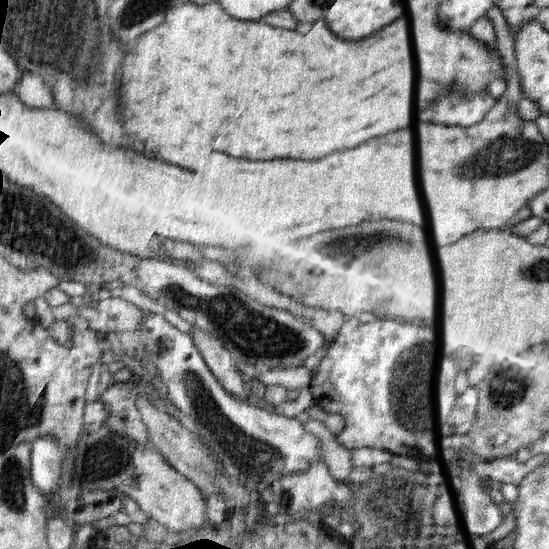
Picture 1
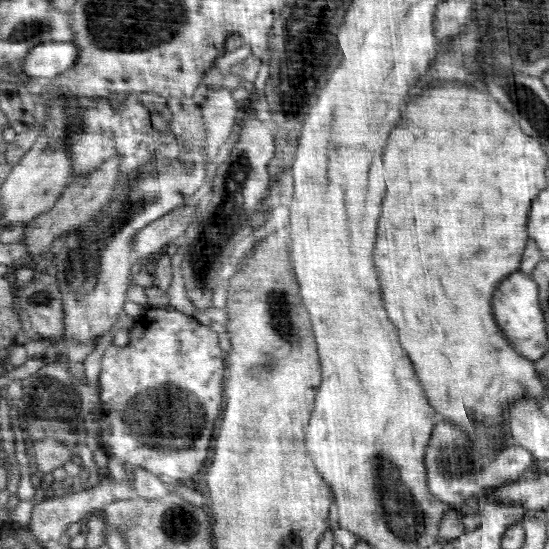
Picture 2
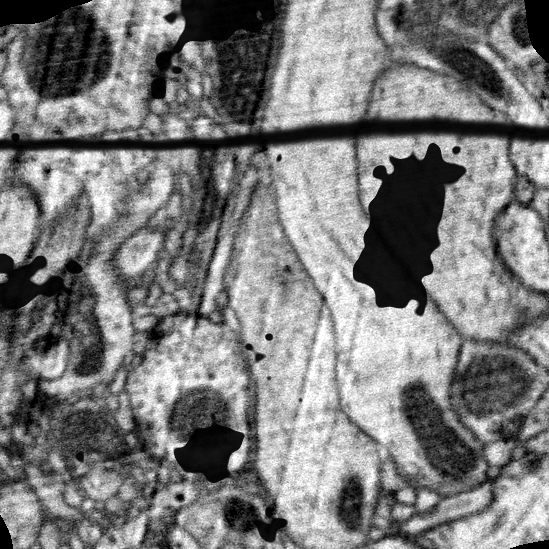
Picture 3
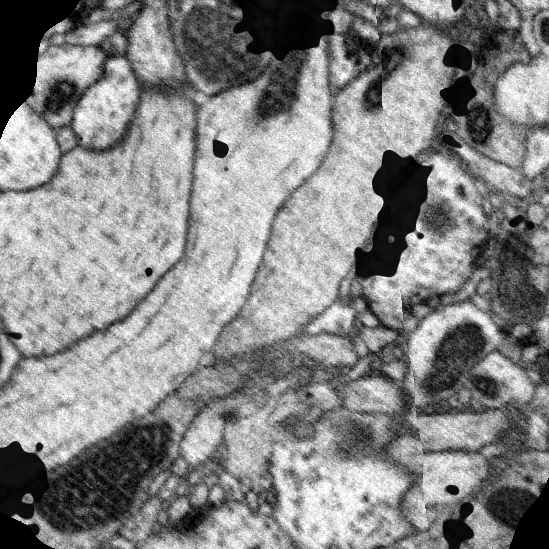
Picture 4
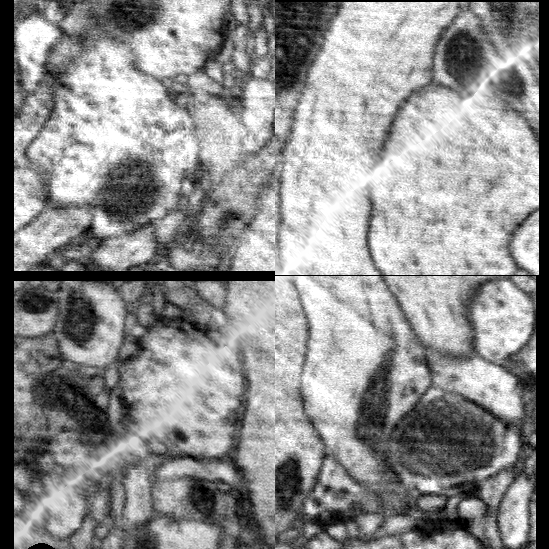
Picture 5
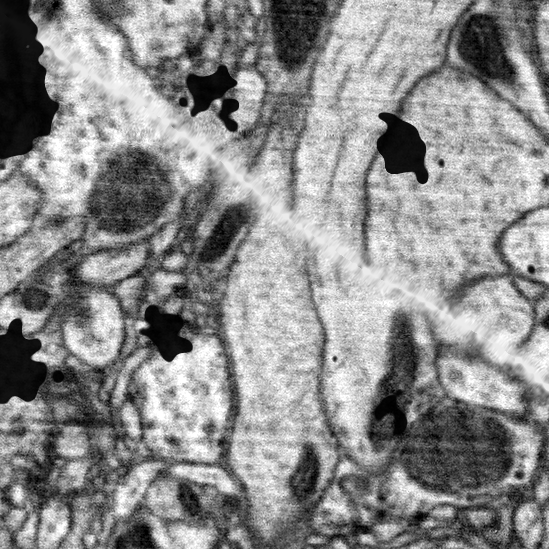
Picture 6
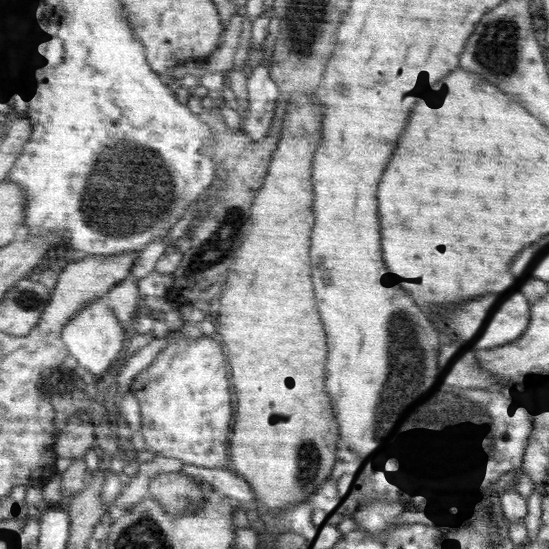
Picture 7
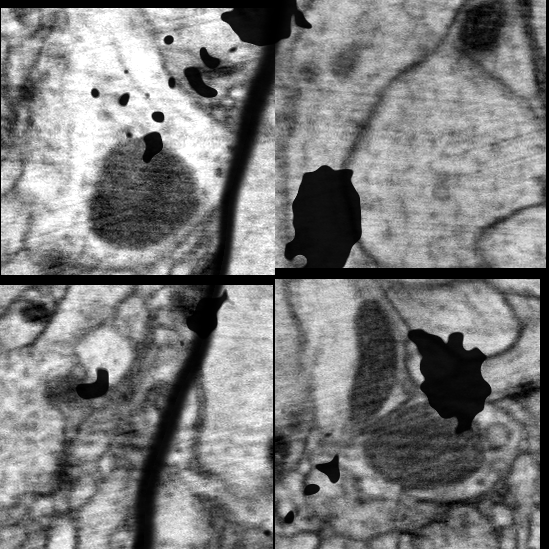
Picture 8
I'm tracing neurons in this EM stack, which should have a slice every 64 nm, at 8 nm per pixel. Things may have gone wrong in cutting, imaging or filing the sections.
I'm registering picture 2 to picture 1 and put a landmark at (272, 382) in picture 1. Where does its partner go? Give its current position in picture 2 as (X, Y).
(158, 271)

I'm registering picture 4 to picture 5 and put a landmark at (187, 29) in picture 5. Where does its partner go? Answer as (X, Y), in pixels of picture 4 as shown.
(217, 544)

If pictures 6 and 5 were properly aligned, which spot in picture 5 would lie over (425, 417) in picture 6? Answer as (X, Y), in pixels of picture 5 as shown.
(411, 407)

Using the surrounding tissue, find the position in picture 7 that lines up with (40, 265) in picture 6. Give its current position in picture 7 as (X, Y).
(36, 263)

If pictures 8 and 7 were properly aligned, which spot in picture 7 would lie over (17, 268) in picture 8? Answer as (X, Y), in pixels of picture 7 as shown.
(7, 261)

